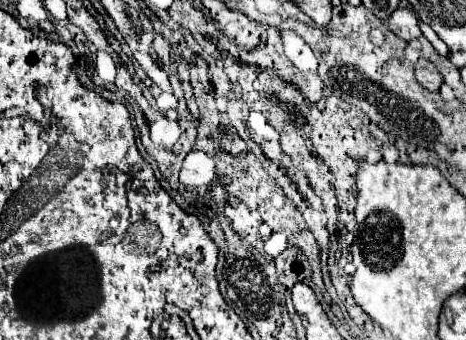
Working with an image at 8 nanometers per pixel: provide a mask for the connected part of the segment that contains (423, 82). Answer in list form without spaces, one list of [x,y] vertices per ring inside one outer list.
[[[420,58],[416,64],[414,64],[414,74],[416,74],[416,80],[420,86],[424,86],[426,90],[430,92],[436,92],[442,84],[442,76],[438,74],[438,70],[434,68],[434,64],[430,64],[428,60]]]

